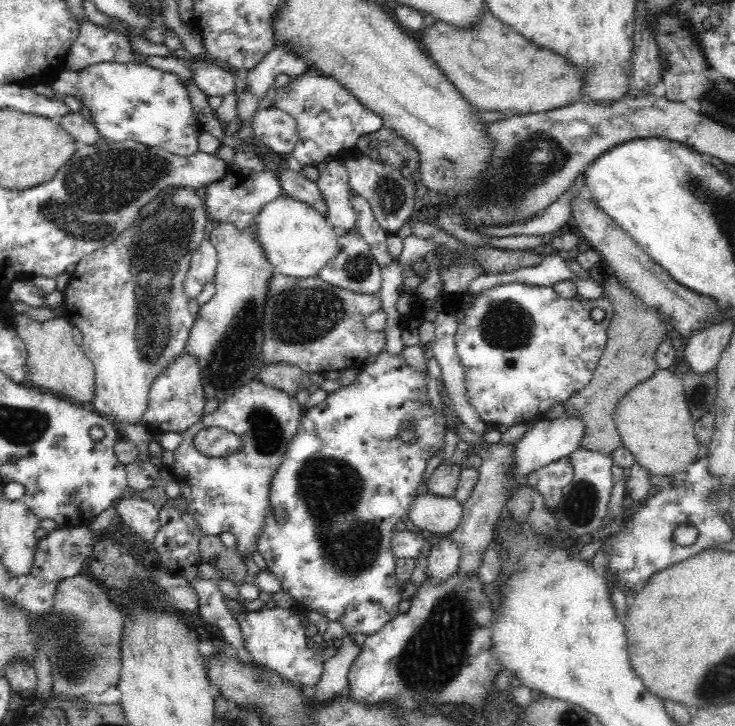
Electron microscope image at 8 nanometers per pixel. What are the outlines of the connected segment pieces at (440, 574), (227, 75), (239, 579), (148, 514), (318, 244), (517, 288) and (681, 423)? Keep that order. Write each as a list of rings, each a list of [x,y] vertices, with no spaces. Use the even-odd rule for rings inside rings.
[[[450,538],[438,539],[433,542],[428,554],[428,580],[446,580],[458,570],[460,564],[460,551],[458,544]]]
[[[198,58],[186,64],[192,69],[195,84],[207,98],[235,94],[236,82],[230,71],[226,71],[212,62],[198,60]]]
[[[203,535],[199,545],[201,563],[208,562],[217,569],[214,582],[219,579],[230,580],[241,584],[247,580],[247,568],[241,561],[235,549],[226,548],[219,536]]]
[[[121,496],[113,503],[122,523],[130,527],[136,536],[152,547],[157,533],[161,528],[159,511],[146,499],[122,499]]]
[[[281,194],[272,202],[264,205],[254,217],[252,225],[256,226],[256,233],[258,233],[259,242],[262,243],[263,253],[266,254],[274,270],[287,277],[305,279],[318,276],[323,266],[335,255],[339,245],[337,229],[329,224],[320,211],[286,194]]]
[[[520,282],[499,284],[483,290],[463,311],[459,310],[462,294],[448,295],[443,303],[445,312],[453,313],[457,320],[454,337],[456,354],[464,369],[464,384],[467,401],[476,409],[481,419],[496,425],[514,426],[543,416],[554,404],[565,404],[566,400],[582,390],[592,380],[607,343],[607,330],[614,309],[608,298],[586,300],[576,297],[561,298],[553,287],[530,286]],[[593,308],[605,310],[601,322],[592,319]]]
[[[660,369],[648,380],[632,387],[616,407],[613,421],[623,447],[634,454],[635,462],[646,468],[652,476],[671,476],[692,462],[698,454],[699,442],[684,396],[682,381],[672,369]]]

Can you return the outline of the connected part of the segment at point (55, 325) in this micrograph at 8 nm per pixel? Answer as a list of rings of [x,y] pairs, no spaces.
[[[26,313],[15,316],[15,329],[27,350],[27,384],[47,392],[61,393],[78,404],[93,402],[95,368],[82,349],[72,340],[71,323],[64,317],[55,317],[40,323]]]

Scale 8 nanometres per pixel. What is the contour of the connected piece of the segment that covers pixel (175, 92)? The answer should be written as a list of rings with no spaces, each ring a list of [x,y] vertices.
[[[102,62],[81,71],[63,70],[56,75],[56,80],[53,80],[50,87],[59,97],[68,95],[80,101],[81,106],[90,112],[93,123],[104,141],[124,142],[130,139],[150,148],[157,147],[183,156],[191,156],[200,151],[198,140],[203,129],[192,109],[187,86],[171,70],[166,72],[136,63]]]

